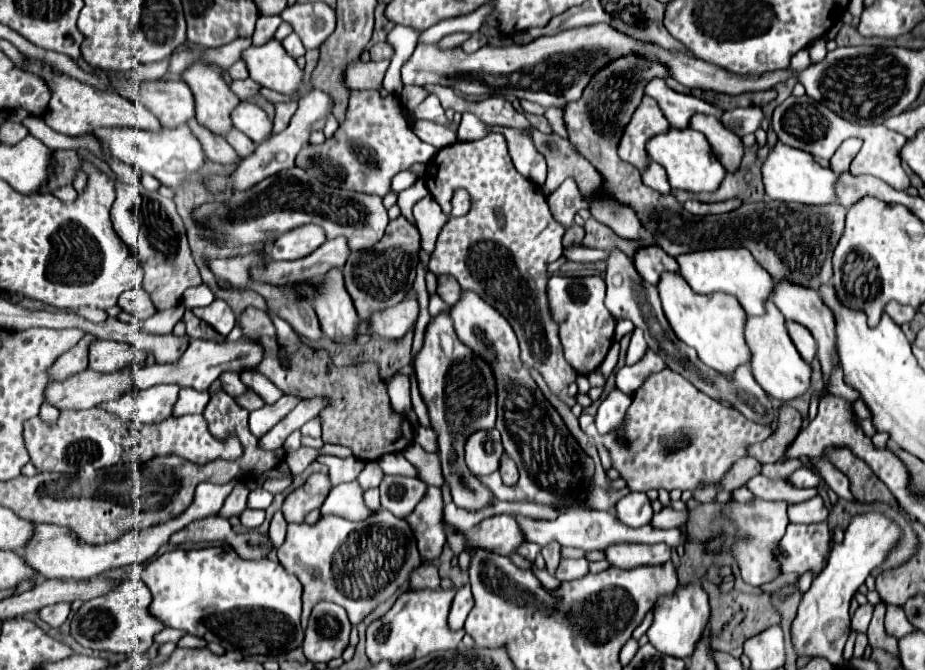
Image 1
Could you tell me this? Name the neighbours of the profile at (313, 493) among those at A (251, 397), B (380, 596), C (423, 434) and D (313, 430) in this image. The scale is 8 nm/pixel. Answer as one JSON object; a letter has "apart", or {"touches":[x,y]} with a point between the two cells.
{"A":"apart","B":{"touches":[296,523]},"C":"apart","D":"apart"}

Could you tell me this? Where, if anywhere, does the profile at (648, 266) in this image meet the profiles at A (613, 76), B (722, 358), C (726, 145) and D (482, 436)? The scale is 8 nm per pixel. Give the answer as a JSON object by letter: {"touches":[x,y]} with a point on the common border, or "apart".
{"A":{"touches":[666,252]},"B":{"touches":[663,273]},"C":"apart","D":"apart"}

